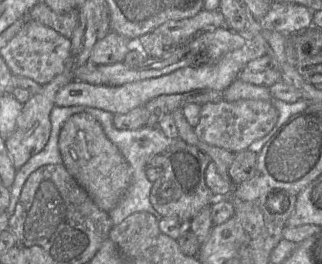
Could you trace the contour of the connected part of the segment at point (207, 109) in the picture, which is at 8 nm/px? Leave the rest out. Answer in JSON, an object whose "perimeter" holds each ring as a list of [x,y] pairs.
{"perimeter":[[[222,99],[201,105],[200,119],[194,130],[201,141],[237,153],[247,150],[252,142],[269,134],[277,121],[278,111],[269,102],[257,99]]]}

